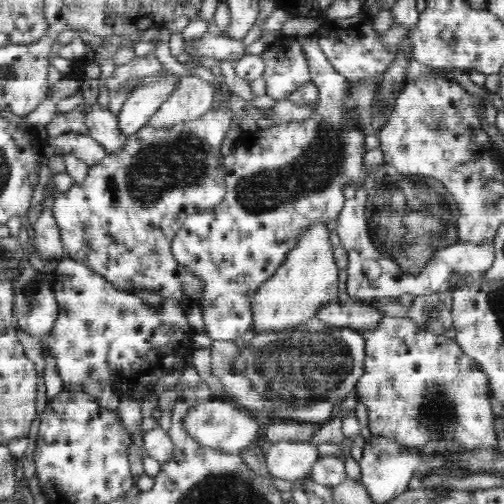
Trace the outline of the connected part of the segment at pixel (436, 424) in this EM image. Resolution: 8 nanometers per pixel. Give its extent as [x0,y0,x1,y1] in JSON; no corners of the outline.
[356,317,497,453]

